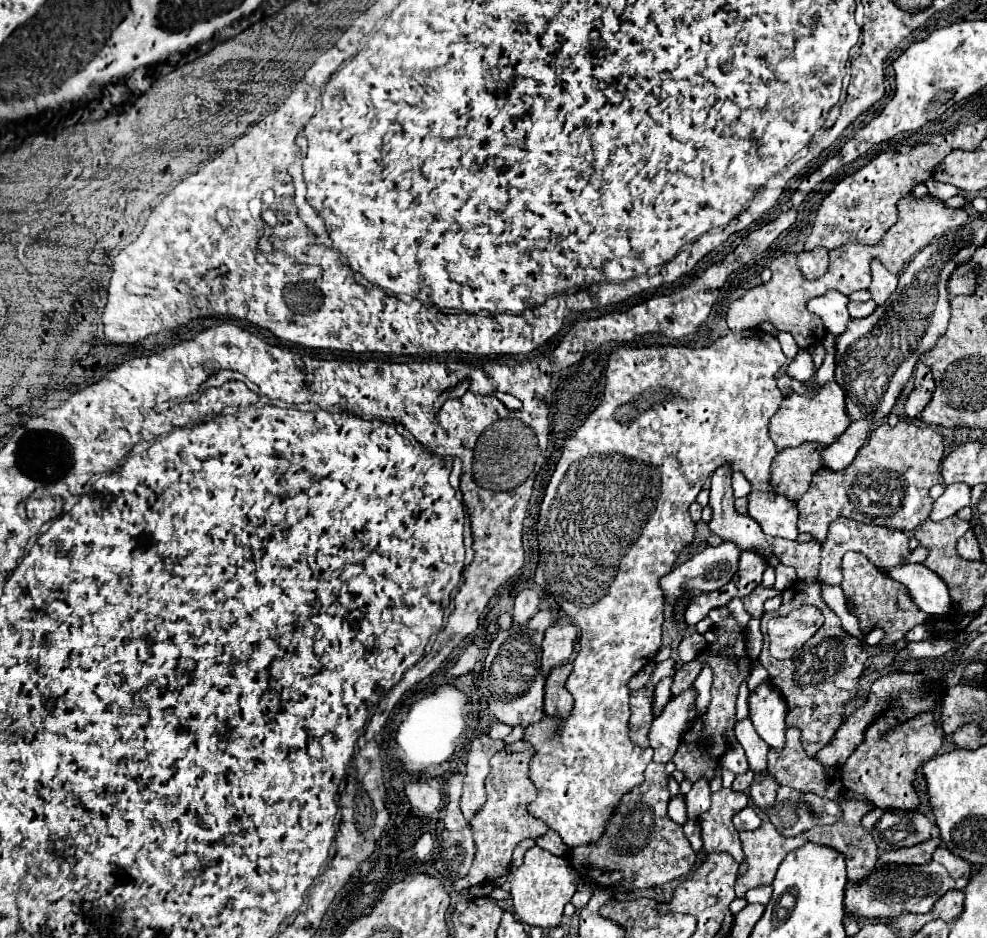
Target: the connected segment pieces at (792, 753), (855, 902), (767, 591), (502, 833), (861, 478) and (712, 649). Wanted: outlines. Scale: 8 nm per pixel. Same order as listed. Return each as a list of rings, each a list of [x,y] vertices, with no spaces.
[[[789,728],[785,750],[781,750],[781,752],[769,750],[767,760],[769,760],[769,772],[775,776],[775,780],[779,784],[793,786],[801,792],[815,792],[817,796],[823,796],[823,798],[843,798],[839,788],[837,788],[837,782],[841,782],[839,770],[837,768],[827,768],[821,762],[817,762],[815,758],[807,756],[807,752],[801,744],[801,730],[799,728]]]
[[[947,848],[935,850],[929,864],[883,864],[881,860],[863,882],[849,882],[845,886],[845,912],[859,918],[897,918],[913,912],[923,914],[947,890],[963,890],[971,878],[971,864]]]
[[[757,586],[753,594],[749,594],[747,598],[743,598],[745,610],[751,614],[751,618],[761,620],[765,600],[769,600],[769,598],[771,598],[771,596],[775,596],[775,594],[779,594],[775,588],[763,588],[763,586]]]
[[[521,740],[515,744],[507,744],[501,752],[497,752],[491,758],[491,774],[485,782],[487,802],[469,822],[476,846],[473,866],[465,878],[453,882],[455,892],[463,892],[475,884],[497,880],[511,866],[513,850],[521,840],[539,838],[549,830],[549,826],[543,820],[535,818],[529,812],[529,804],[537,798],[535,784],[529,778],[529,762],[533,756],[535,756],[533,746],[529,742]]]
[[[899,420],[893,428],[887,422],[877,426],[847,470],[833,472],[823,468],[815,474],[811,488],[797,502],[799,532],[809,532],[817,542],[823,542],[827,526],[839,516],[903,532],[915,530],[933,510],[929,488],[941,482],[943,452],[943,436],[929,426],[917,426],[907,420]]]
[[[727,618],[719,624],[713,626],[713,632],[717,634],[717,642],[709,644],[701,656],[697,656],[695,660],[683,664],[677,674],[675,680],[671,684],[671,694],[681,694],[683,690],[691,688],[691,684],[695,682],[697,674],[701,672],[703,662],[707,662],[713,668],[713,686],[711,686],[711,704],[707,708],[707,712],[703,716],[699,716],[695,720],[695,724],[691,726],[691,730],[687,730],[681,738],[679,750],[673,756],[673,762],[677,766],[677,770],[685,772],[685,778],[689,778],[691,782],[697,782],[701,776],[705,778],[713,778],[715,770],[719,768],[719,758],[723,756],[723,752],[727,750],[727,742],[723,740],[723,732],[727,728],[735,726],[735,702],[737,702],[737,692],[739,692],[739,684],[747,678],[749,674],[749,655],[746,646],[746,637],[741,630],[741,626],[735,622],[735,618]]]

